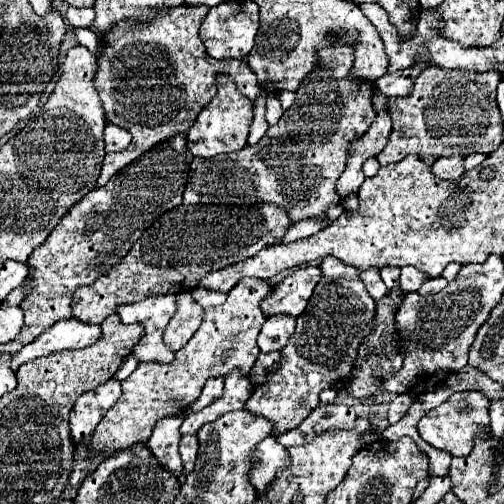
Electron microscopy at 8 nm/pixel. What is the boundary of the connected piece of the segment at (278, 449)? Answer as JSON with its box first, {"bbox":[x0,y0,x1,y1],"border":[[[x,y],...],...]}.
{"bbox":[250,435,288,491],"border":[[[270,435],[258,445],[256,459],[258,467],[250,473],[250,481],[258,487],[258,491],[268,491],[272,479],[276,479],[276,475],[288,467],[288,449],[280,445],[274,435]]]}

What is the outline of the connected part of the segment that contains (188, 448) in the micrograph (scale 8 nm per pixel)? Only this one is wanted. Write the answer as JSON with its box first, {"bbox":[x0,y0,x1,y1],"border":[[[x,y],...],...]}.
{"bbox":[180,435,198,477],"border":[[[182,435],[180,439],[180,457],[184,463],[184,477],[194,469],[194,461],[198,455],[198,437],[196,435]]]}

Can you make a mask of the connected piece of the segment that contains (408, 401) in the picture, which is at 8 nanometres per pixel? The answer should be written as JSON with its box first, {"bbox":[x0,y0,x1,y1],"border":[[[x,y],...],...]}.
{"bbox":[388,393,412,423],"border":[[[402,393],[402,395],[396,395],[390,405],[388,405],[388,423],[398,423],[398,419],[408,411],[408,407],[412,405],[412,397]]]}

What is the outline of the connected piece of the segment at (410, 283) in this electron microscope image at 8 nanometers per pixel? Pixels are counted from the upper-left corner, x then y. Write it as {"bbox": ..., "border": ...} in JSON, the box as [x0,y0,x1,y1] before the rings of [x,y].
{"bbox":[400,267,428,293],"border":[[[402,267],[400,269],[400,289],[404,293],[410,293],[410,291],[418,291],[418,287],[428,279],[422,271],[418,271],[416,267]]]}

